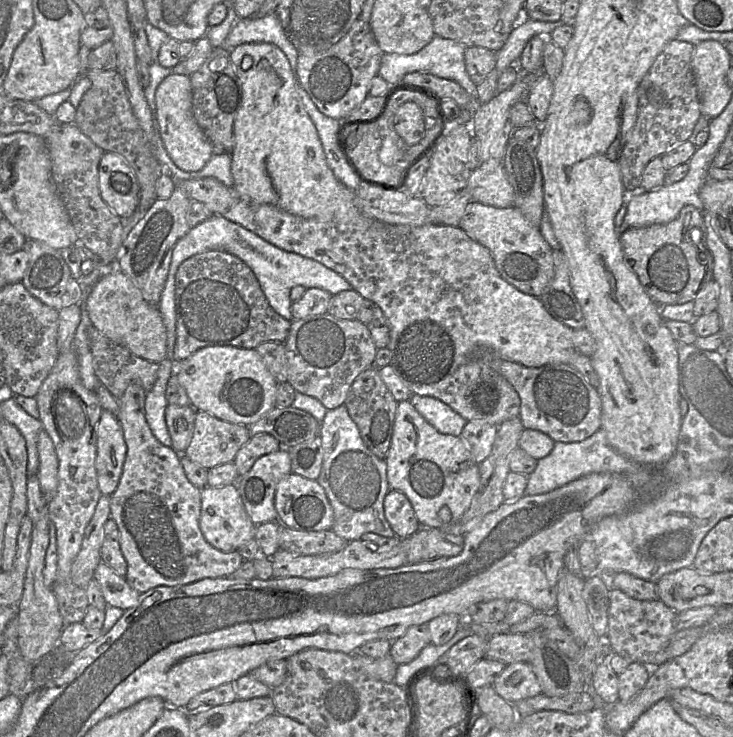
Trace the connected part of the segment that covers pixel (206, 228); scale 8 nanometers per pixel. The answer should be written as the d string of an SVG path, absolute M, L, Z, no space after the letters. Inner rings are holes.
M211 215L177 241L173 248L172 259L164 289L158 304L167 333L167 357L173 358L176 342L176 273L183 261L210 250L225 251L244 261L254 272L271 307L283 318L294 320L291 313L292 301L290 291L295 286L321 288L331 295L353 289L350 283L340 274L324 266L322 263L302 255L282 250L267 242L254 232L219 215Z

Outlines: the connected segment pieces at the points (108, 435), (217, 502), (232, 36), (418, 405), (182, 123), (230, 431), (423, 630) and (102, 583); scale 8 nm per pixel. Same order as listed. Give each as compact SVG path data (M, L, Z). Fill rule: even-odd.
M103 410L98 423L95 468L99 490L111 496L118 487L127 446L117 415Z
M236 484L220 487L205 486L201 489L200 530L216 549L223 552L236 551L255 537L256 525L248 516Z
M275 13L265 17L253 16L247 19L238 19L221 47L232 50L246 43L270 43L277 46L283 51L296 74L299 53L285 35L280 20Z
M413 394L409 401L425 420L440 433L461 436L467 423L449 405L432 396Z
M172 74L166 77L158 86L155 99L160 136L168 155L181 170L200 171L213 154L213 143L194 118L190 75Z
M196 411L193 436L183 454L203 468L210 469L233 462L239 449L251 436L249 426Z
M428 623L411 626L400 638L392 641L389 655L398 665L409 663L430 643Z
M102 562L97 566L93 578L97 581L108 606L125 612L139 600L140 594L127 583L125 577L119 576Z

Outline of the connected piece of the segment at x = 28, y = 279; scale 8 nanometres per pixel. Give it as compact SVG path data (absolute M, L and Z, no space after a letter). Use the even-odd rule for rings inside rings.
M26 239L23 249L29 255L29 263L22 283L34 297L58 311L79 304L83 295L83 288L78 280L72 277L70 269L59 250L42 241L33 239Z

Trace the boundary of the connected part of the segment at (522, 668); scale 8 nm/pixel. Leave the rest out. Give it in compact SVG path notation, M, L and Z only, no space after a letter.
M514 662L505 666L493 682L495 691L507 702L519 700L541 693L538 680L526 662Z

